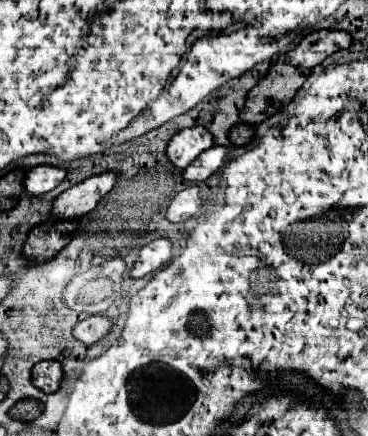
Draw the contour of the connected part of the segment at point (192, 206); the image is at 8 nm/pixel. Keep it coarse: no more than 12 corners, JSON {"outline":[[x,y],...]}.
{"outline":[[200,188],[178,192],[168,208],[170,222],[192,218],[202,206]]}

